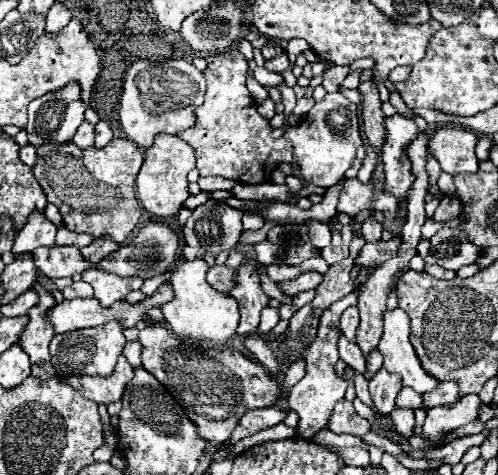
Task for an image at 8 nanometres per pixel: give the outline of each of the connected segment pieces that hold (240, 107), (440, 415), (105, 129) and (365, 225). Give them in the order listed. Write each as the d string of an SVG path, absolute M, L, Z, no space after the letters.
M232 50L228 54L208 58L204 70L206 100L196 110L196 126L180 132L196 152L196 168L200 174L216 174L246 184L270 182L272 170L280 162L294 162L292 144L282 138L284 128L270 128L268 120L256 112L256 104L246 88L248 60L242 52Z
M476 394L462 396L450 406L430 408L426 414L426 422L422 426L422 438L426 438L428 442L440 440L442 434L474 420L478 416L478 408L480 408L480 398Z
M100 120L100 122L96 124L96 144L94 144L94 146L96 146L96 148L104 148L112 138L114 138L114 136L112 136L110 126Z
M366 218L362 222L362 236L366 242L378 242L382 234L382 224L378 224L374 218Z

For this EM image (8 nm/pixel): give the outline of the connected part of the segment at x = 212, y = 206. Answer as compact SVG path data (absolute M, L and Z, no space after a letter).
M208 200L206 204L194 208L192 216L186 220L184 238L188 246L202 246L214 256L220 250L230 250L236 246L242 232L242 210L228 206L226 202Z

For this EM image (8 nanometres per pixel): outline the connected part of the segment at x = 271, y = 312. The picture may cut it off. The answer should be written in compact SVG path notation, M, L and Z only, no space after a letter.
M263 309L261 312L261 320L258 327L258 333L264 335L268 333L280 320L278 309Z

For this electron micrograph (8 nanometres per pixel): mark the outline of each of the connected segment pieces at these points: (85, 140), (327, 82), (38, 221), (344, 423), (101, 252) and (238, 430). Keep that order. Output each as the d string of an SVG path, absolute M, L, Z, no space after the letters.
M82 122L82 124L78 126L72 142L74 142L76 146L80 146L80 148L92 146L92 144L94 144L94 126L88 124L88 122Z
M330 66L324 70L322 86L326 92L336 92L342 84L342 80L348 76L348 66Z
M32 212L28 216L28 224L24 224L22 230L18 230L14 240L14 254L32 252L40 246L52 246L56 238L56 226L46 218L44 212Z
M340 400L334 410L332 416L328 420L328 430L336 432L336 434L354 434L354 436L364 436L370 432L370 422L366 418L360 418L352 406L350 400Z
M96 238L92 244L88 244L86 248L82 248L82 256L86 258L86 260L90 260L90 262L100 262L102 258L106 258L108 254L112 254L112 252L116 252L120 246L114 242L114 240L110 240L110 238Z
M276 404L270 408L256 408L256 410L248 410L240 422L236 424L232 436L230 436L229 443L233 444L246 436L252 436L260 430L266 430L278 422L282 422L286 416L286 406L284 404Z

